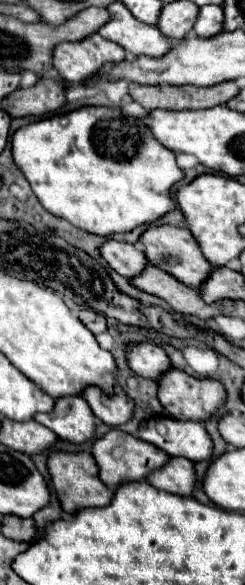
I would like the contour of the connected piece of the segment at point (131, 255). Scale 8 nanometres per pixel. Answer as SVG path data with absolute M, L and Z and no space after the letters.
M108 238L102 246L100 246L100 256L108 262L108 266L112 270L116 270L120 276L124 278L134 278L136 274L140 274L144 270L144 266L148 264L146 256L134 246L134 244L126 244L126 242L116 242L112 238Z

